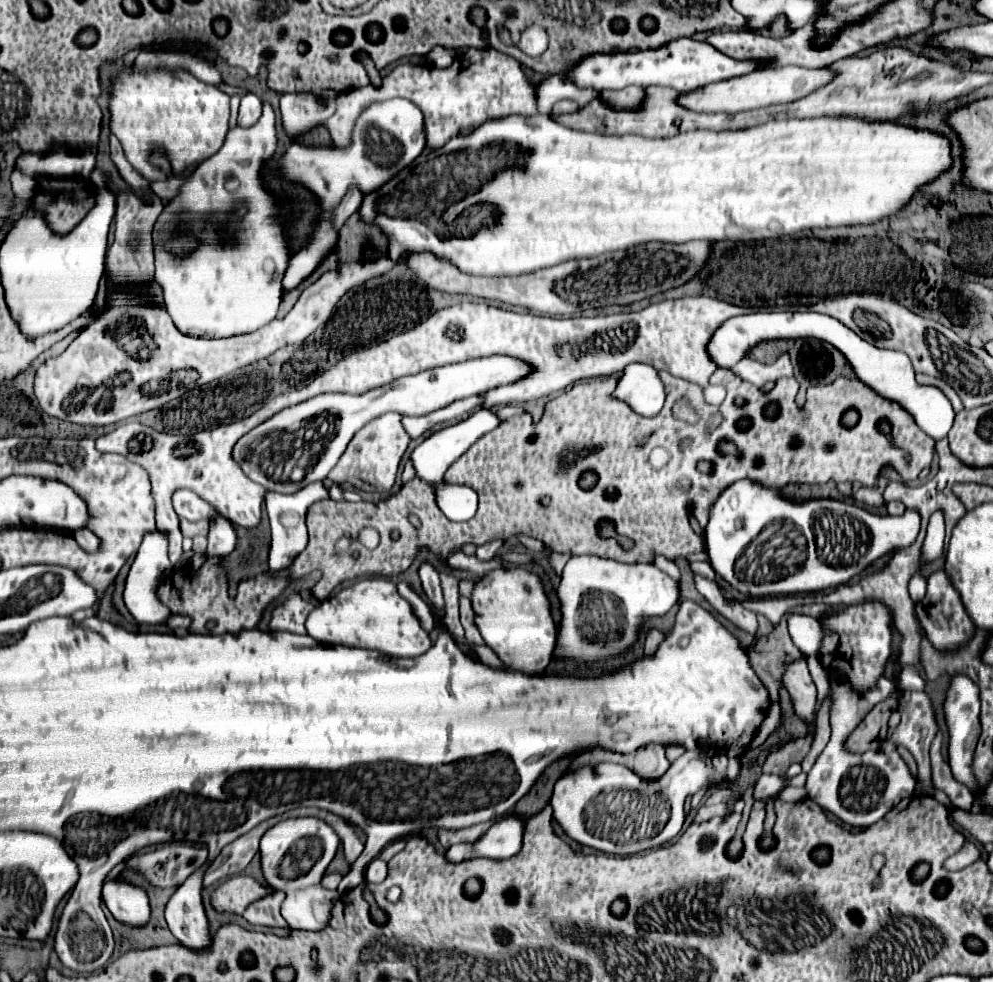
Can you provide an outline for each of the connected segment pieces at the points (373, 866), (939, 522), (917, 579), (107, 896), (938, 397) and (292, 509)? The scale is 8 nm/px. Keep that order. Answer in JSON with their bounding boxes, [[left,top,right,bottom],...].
[[366,859,388,883],[922,513,944,565],[908,573,926,603],[102,881,150,927],[708,311,954,439],[265,481,328,571]]

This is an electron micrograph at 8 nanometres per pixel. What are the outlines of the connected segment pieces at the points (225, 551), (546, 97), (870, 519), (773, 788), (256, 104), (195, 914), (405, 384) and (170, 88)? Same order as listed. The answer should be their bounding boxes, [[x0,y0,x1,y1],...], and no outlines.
[[208,517,238,557],[536,75,600,115],[706,479,921,595],[754,775,788,799],[238,93,262,127],[166,875,212,949],[374,355,534,415],[108,65,230,181]]

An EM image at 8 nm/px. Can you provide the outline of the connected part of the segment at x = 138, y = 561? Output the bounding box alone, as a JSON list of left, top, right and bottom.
[124,531,172,624]

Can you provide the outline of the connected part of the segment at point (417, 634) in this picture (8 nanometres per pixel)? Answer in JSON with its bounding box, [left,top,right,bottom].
[306,579,432,657]

